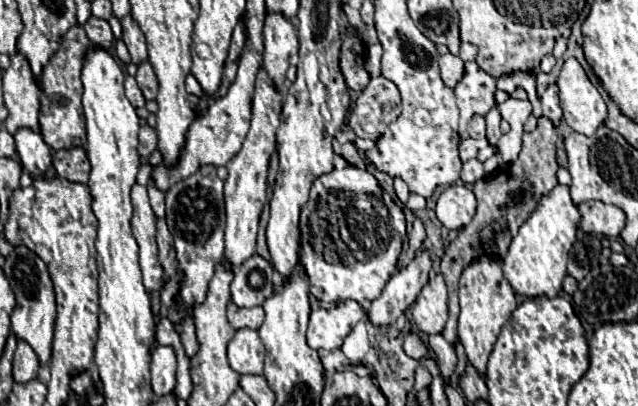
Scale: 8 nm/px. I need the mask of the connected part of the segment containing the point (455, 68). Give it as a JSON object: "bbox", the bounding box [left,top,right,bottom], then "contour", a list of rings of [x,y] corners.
{"bbox":[439,54,463,88],"contour":[[[445,54],[439,58],[439,70],[441,70],[441,80],[449,88],[455,88],[457,82],[461,80],[461,74],[463,74],[463,60],[459,56]]]}

